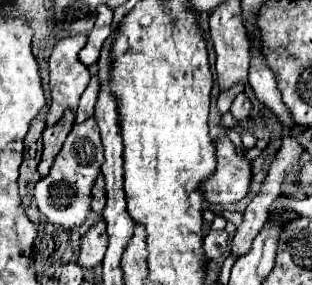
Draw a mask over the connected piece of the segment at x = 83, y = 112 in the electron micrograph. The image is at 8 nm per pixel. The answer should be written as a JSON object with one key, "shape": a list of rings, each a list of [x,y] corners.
{"shape":[[[92,76],[88,88],[84,90],[82,98],[80,98],[80,104],[78,104],[78,110],[76,110],[76,122],[84,122],[86,118],[90,118],[94,114],[94,106],[96,106],[96,94],[98,94],[98,82],[96,82],[96,76]]]}

